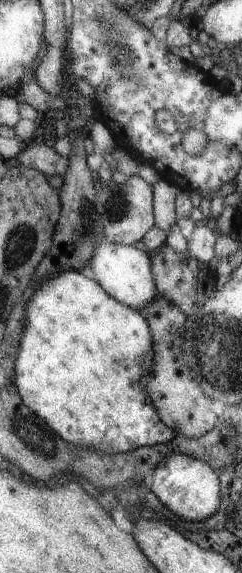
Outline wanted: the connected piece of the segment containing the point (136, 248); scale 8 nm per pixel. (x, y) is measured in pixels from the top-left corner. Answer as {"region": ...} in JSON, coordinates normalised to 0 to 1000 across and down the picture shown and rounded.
{"region":[[[438,419],[405,422],[388,429],[384,440],[364,464],[380,471],[388,489],[405,496],[421,496],[421,503],[438,503],[438,510],[455,510],[455,517],[471,517],[471,524],[504,524],[496,531],[550,538],[595,551],[603,531],[620,531],[620,524],[636,524],[636,517],[649,515],[628,455],[612,440],[574,428],[504,429]]]}

